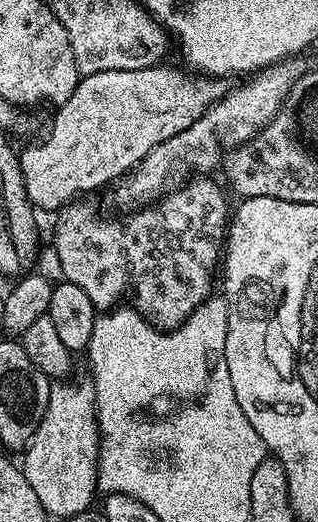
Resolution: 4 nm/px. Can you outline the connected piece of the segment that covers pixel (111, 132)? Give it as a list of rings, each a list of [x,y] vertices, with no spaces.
[[[166,65],[96,72],[79,77],[72,96],[68,96],[68,100],[64,100],[62,105],[53,111],[54,119],[50,122],[46,139],[42,143],[32,143],[26,151],[18,154],[24,188],[28,192],[31,206],[39,211],[57,212],[67,202],[75,201],[79,196],[88,196],[86,194],[92,190],[117,183],[138,163],[143,162],[148,152],[156,148],[156,144],[164,144],[164,140],[184,132],[184,128],[192,128],[192,124],[200,120],[200,116],[209,106],[215,106],[232,89],[229,77],[195,76],[185,69],[177,70],[174,66]]]

